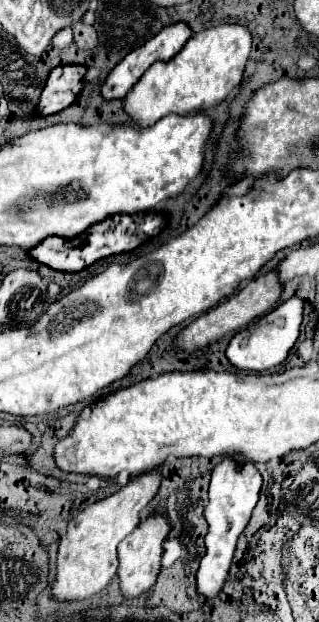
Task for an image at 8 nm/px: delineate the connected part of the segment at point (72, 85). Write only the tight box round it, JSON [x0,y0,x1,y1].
[37,65,87,115]

